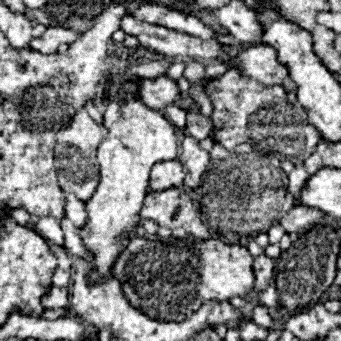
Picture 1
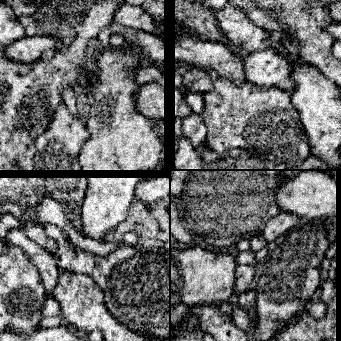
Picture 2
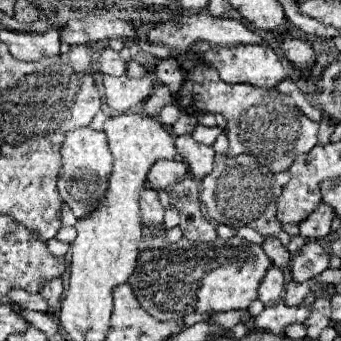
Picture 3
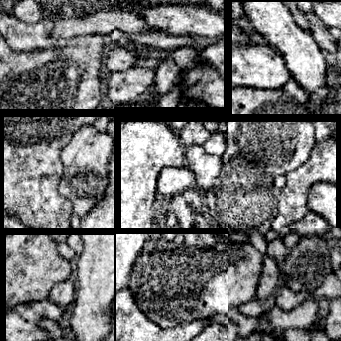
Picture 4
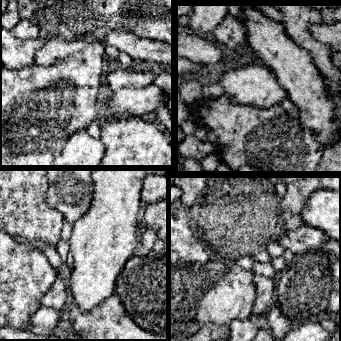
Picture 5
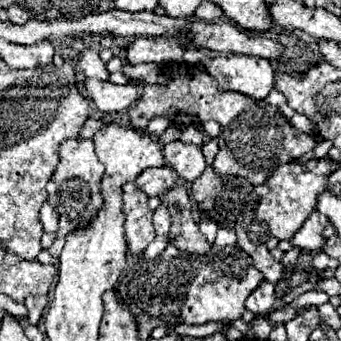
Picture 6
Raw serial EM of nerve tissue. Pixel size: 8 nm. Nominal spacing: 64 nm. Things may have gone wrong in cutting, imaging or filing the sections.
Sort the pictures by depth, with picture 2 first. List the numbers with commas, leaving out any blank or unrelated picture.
2, 1, 5, 4, 3, 6

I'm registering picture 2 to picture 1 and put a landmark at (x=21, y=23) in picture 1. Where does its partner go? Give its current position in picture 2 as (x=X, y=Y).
(x=5, y=27)

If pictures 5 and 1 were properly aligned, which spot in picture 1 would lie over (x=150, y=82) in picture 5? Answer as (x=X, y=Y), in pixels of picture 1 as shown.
(x=155, y=71)

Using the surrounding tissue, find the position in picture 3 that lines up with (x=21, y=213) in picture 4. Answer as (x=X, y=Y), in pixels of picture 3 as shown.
(x=17, y=210)

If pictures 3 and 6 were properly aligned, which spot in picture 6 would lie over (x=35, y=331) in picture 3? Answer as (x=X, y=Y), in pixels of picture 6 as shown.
(x=21, y=336)

